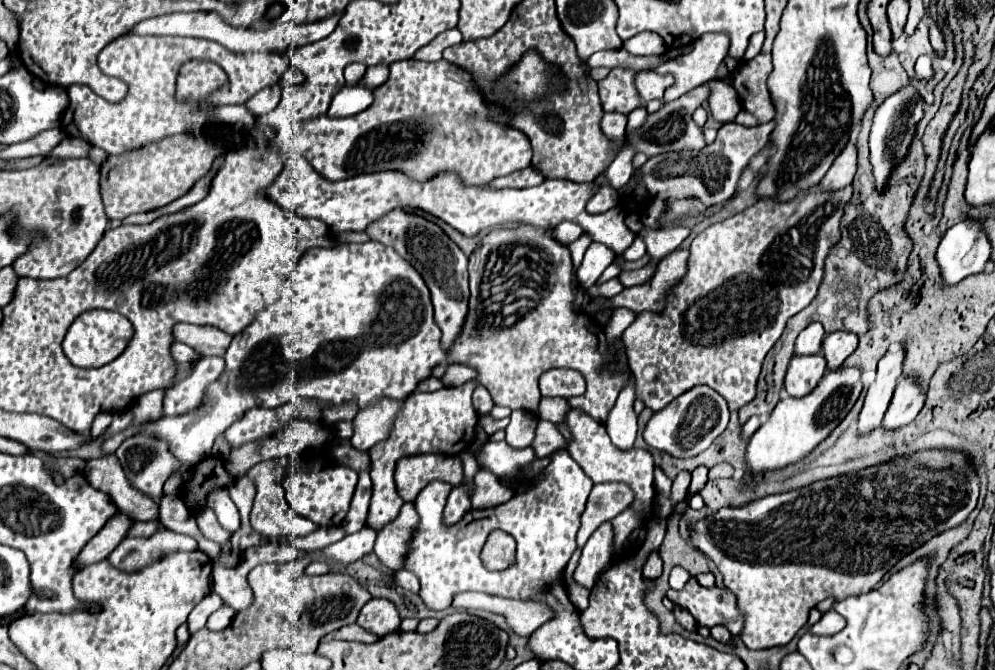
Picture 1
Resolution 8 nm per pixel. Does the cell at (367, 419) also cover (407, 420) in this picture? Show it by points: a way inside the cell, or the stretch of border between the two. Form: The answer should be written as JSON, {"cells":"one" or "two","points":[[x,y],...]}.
{"cells":"two","points":[[371,447],[384,441],[389,436],[394,420],[397,419],[398,412],[401,412],[402,406],[405,404],[405,399]]}

